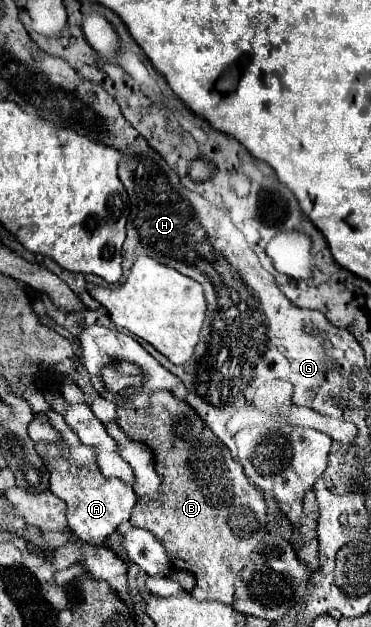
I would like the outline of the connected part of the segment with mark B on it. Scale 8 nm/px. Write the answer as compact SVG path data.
M158 390L150 396L146 408L118 406L116 422L124 434L132 440L144 442L154 452L156 474L162 480L160 492L148 500L140 500L134 506L130 524L154 532L162 542L170 562L178 570L186 570L196 576L196 588L192 596L198 600L220 600L232 604L234 580L238 572L250 560L250 554L266 536L266 504L258 488L254 488L238 462L232 460L230 450L214 436L214 432L202 422L202 418L188 406L188 402L174 398L168 390Z

